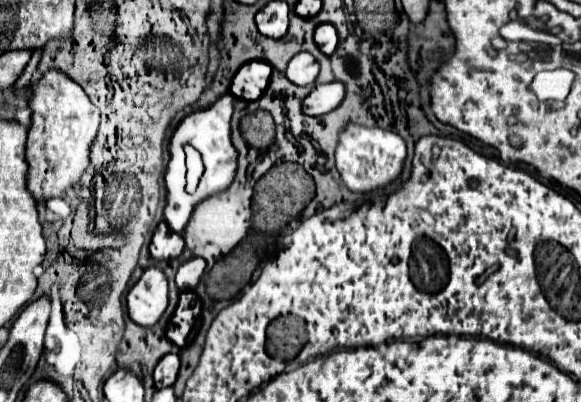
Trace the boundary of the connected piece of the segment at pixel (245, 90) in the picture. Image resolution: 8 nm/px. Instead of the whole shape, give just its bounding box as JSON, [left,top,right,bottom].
[230,60,272,102]

